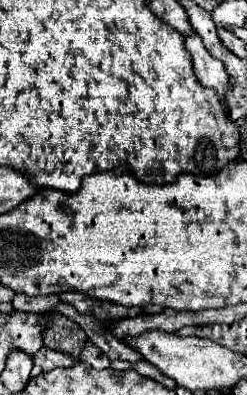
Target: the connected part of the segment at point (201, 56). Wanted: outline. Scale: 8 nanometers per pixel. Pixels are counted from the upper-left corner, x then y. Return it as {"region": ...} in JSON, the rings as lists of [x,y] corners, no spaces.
{"region":[[[188,36],[186,40],[186,48],[192,52],[192,62],[194,62],[194,72],[200,80],[200,84],[204,88],[214,88],[220,96],[220,102],[224,106],[224,110],[228,112],[226,108],[226,90],[228,90],[228,74],[226,74],[226,68],[224,64],[220,64],[220,60],[212,58],[210,52],[204,48],[200,36]]]}

